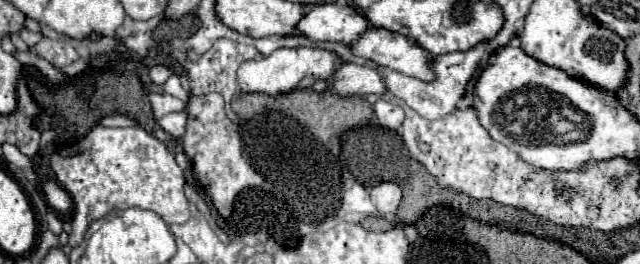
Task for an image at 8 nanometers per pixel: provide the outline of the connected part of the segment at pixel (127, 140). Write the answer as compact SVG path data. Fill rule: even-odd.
M92 128L88 136L50 156L56 180L68 190L74 202L70 216L70 246L76 248L86 228L120 208L144 208L158 212L166 224L184 224L190 218L184 196L184 174L166 146L142 128Z

